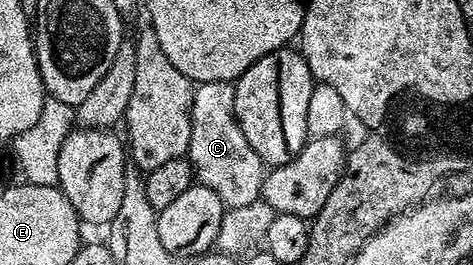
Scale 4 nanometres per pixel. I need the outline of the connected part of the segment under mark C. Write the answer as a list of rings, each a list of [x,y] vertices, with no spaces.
[[[203,81],[194,88],[191,107],[191,143],[187,160],[193,165],[200,184],[211,187],[230,206],[246,205],[261,197],[267,166],[247,143],[235,111],[234,82]]]

